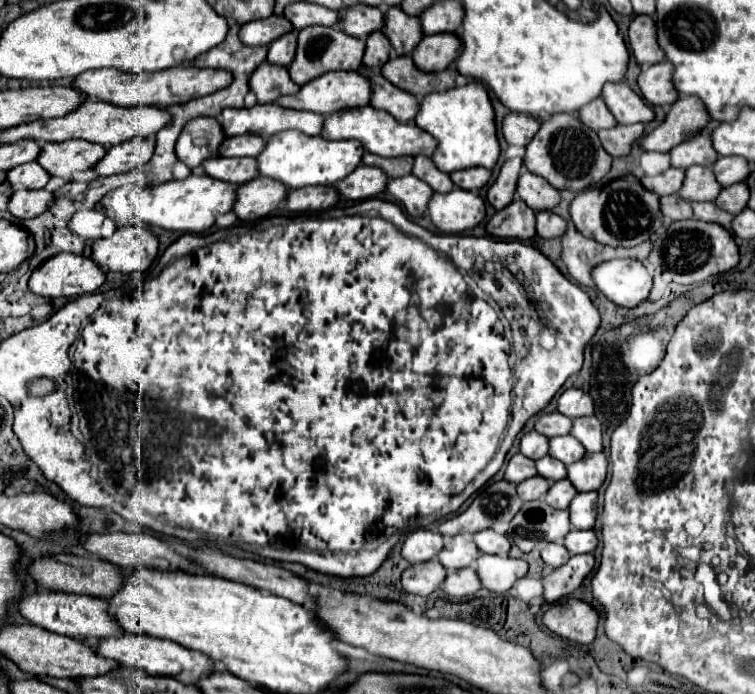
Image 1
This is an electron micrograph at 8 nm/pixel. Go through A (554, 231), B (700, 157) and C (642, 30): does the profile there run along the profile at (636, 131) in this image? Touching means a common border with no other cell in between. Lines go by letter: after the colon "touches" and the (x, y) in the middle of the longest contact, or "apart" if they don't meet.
A: apart
B: apart
C: apart

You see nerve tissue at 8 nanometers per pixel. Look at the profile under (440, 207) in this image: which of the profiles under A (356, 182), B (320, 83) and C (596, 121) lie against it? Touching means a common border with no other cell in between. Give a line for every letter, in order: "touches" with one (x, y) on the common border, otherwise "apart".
A: apart
B: apart
C: apart

